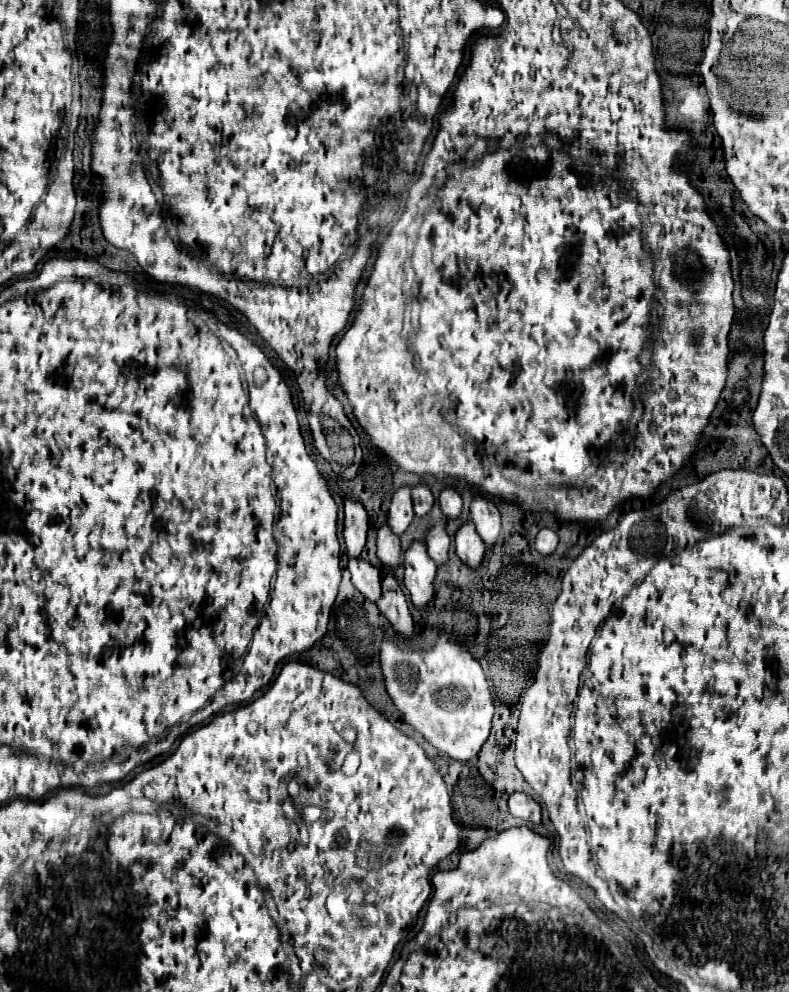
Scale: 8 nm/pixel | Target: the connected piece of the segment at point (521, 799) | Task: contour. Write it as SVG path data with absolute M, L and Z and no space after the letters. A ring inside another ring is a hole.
M513 793L509 797L509 811L513 817L523 819L531 825L539 825L541 821L541 805L525 793Z

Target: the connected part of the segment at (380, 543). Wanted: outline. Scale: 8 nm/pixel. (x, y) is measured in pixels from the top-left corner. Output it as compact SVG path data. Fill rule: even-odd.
M383 523L377 531L377 557L387 569L397 569L401 565L401 541L391 533L389 525Z

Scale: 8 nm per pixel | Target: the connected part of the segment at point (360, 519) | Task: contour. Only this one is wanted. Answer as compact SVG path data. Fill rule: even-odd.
M345 499L343 537L345 537L349 559L357 559L361 555L361 551L365 547L367 531L369 531L369 517L367 517L367 511L363 509L363 505L357 501Z

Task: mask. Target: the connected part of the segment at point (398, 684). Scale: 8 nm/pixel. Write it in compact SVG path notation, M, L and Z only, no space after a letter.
M441 635L431 651L401 651L395 643L387 641L383 643L379 657L387 693L391 695L395 707L403 713L403 719L413 725L435 749L451 759L469 761L475 757L489 737L495 707L487 689L485 673L473 655Z

